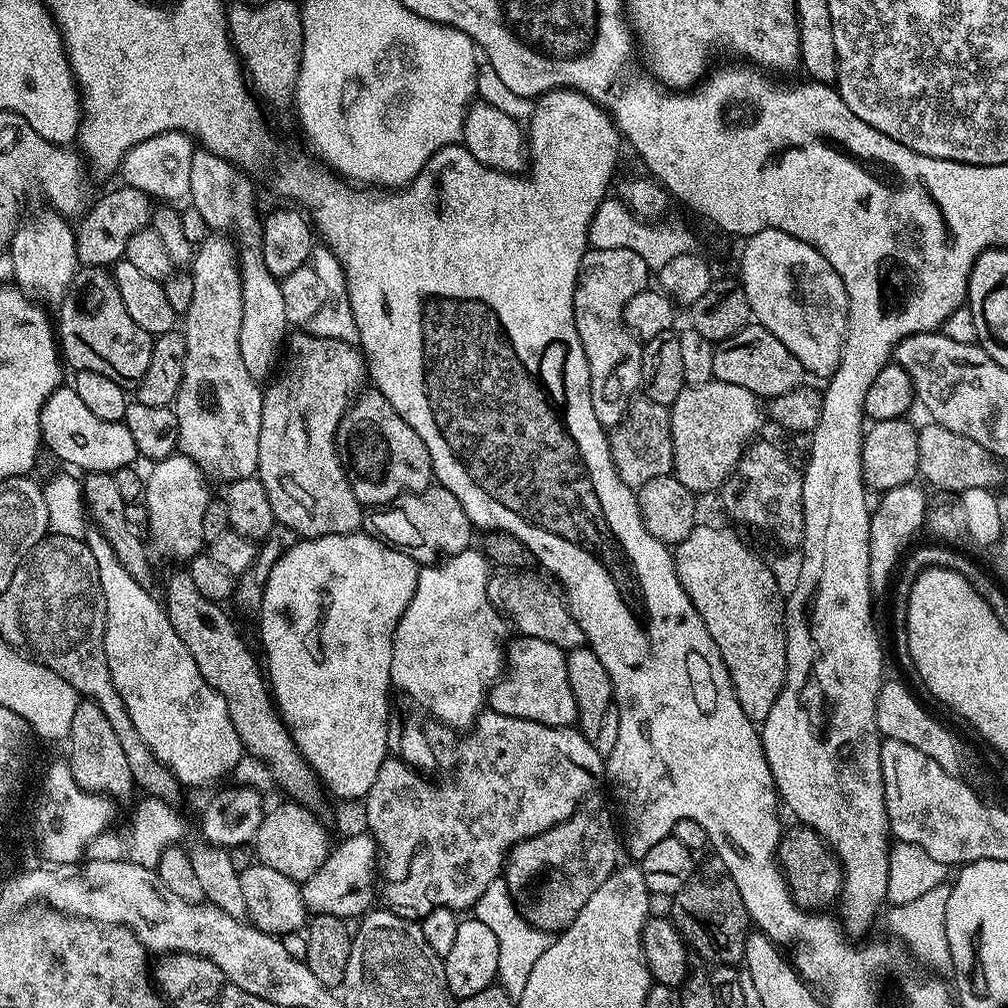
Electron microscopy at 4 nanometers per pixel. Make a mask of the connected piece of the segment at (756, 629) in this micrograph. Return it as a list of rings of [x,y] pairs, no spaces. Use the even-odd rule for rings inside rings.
[[[704,522],[697,523],[690,534],[686,534],[684,541],[675,545],[674,559],[682,590],[686,590],[694,610],[698,610],[710,638],[714,638],[718,654],[722,654],[722,662],[730,674],[732,689],[738,698],[738,706],[742,706],[742,714],[746,714],[746,718],[750,718],[753,724],[763,725],[782,690],[788,669],[784,629],[786,600],[782,592],[780,596],[775,574],[764,565],[764,560],[758,553],[751,552],[740,541],[738,533]]]

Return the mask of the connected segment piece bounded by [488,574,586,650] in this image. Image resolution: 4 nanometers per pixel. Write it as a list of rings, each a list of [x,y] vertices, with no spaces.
[[[492,574],[488,577],[488,600],[505,621],[512,620],[520,636],[542,638],[542,642],[550,642],[565,650],[585,647],[582,626],[578,626],[578,622],[568,611],[567,603],[559,595],[551,596],[544,588],[531,592],[522,581],[512,577],[515,575],[500,575],[504,576]]]

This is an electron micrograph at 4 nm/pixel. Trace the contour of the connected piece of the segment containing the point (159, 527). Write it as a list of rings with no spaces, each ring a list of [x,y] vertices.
[[[173,454],[164,460],[157,460],[151,465],[152,473],[147,473],[142,502],[148,508],[148,528],[152,536],[172,556],[183,562],[191,561],[193,556],[201,555],[206,541],[202,534],[202,517],[206,514],[206,506],[210,503],[208,496],[209,477],[203,468],[198,467],[190,457]]]

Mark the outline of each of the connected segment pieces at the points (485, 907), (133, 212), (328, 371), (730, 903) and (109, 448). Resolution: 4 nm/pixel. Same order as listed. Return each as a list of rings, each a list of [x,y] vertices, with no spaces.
[[[503,879],[490,882],[490,886],[486,886],[482,898],[478,898],[474,916],[475,919],[481,920],[485,926],[490,926],[494,938],[498,940],[496,980],[499,987],[504,988],[510,997],[520,996],[522,990],[526,990],[526,981],[530,979],[530,970],[534,970],[534,962],[538,962],[538,958],[542,958],[542,954],[548,949],[549,933],[528,923],[527,917],[520,912],[513,902]]]
[[[121,187],[102,197],[83,217],[84,225],[75,233],[76,258],[81,265],[102,269],[115,265],[117,260],[124,259],[124,251],[134,234],[151,225],[154,204],[149,195],[140,189]]]
[[[311,334],[294,338],[292,336],[286,344],[286,354],[287,352],[289,368],[269,388],[263,389],[262,430],[258,438],[258,466],[256,467],[258,479],[266,490],[266,498],[270,498],[270,510],[274,510],[276,523],[289,527],[290,530],[296,532],[297,537],[346,536],[349,532],[355,532],[361,527],[359,524],[362,506],[358,502],[358,498],[354,498],[354,490],[348,481],[348,471],[344,469],[344,463],[340,461],[340,450],[336,447],[336,431],[340,428],[345,412],[351,409],[354,401],[361,395],[362,389],[365,387],[363,384],[364,380],[366,384],[366,360],[359,347],[346,342],[338,342],[334,338],[318,338]]]
[[[727,878],[721,880],[693,879],[676,896],[671,897],[670,919],[684,937],[689,949],[708,963],[739,965],[744,959],[744,942],[750,931],[748,911],[742,902],[742,894]]]
[[[61,386],[52,392],[50,398],[46,398],[40,415],[40,438],[45,449],[49,448],[58,459],[73,464],[68,465],[73,469],[81,468],[84,474],[111,474],[119,468],[135,465],[135,460],[138,460],[134,438],[130,438],[127,426],[123,422],[111,424],[94,418],[72,386]]]

